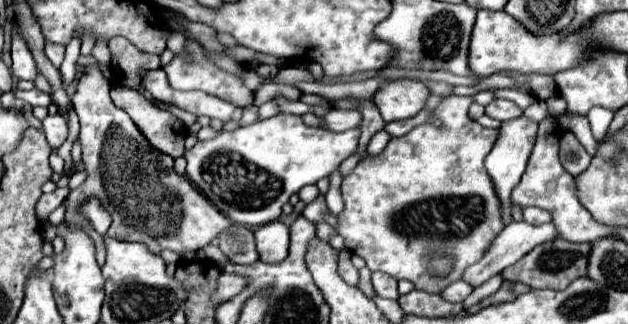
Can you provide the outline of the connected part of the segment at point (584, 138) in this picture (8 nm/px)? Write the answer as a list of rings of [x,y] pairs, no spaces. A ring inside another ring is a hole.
[[[558,116],[556,120],[558,120],[558,124],[560,124],[562,128],[570,128],[570,130],[578,136],[580,144],[586,148],[586,152],[588,152],[590,156],[596,156],[596,140],[592,138],[588,120],[586,120],[584,116],[572,116],[572,118],[568,118],[568,116]]]

